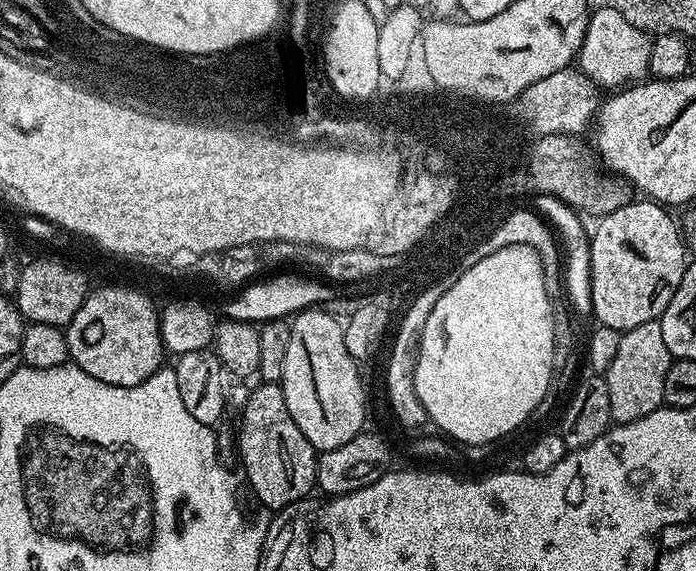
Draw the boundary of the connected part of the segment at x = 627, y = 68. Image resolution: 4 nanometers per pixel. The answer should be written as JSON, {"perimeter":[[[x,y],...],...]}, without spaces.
{"perimeter":[[[595,9],[588,17],[588,29],[578,53],[578,68],[601,89],[623,89],[649,75],[652,41],[653,37],[648,32],[631,25],[618,10]]]}

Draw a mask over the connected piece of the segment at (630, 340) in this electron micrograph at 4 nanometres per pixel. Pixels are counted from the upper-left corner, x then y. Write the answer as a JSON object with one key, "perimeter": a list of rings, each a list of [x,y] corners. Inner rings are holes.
{"perimeter":[[[659,320],[642,322],[621,335],[614,362],[603,373],[610,390],[610,414],[616,424],[629,424],[646,414],[656,412],[664,404],[662,389],[666,383],[666,370],[670,370],[674,357],[666,350]]]}

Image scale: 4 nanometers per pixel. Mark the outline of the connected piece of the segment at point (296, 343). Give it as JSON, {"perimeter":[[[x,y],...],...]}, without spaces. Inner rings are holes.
{"perimeter":[[[311,307],[307,311],[297,312],[290,320],[292,329],[290,330],[290,343],[286,349],[286,366],[284,367],[284,378],[282,387],[284,389],[284,397],[286,398],[286,410],[290,410],[290,418],[294,418],[294,422],[298,426],[298,430],[302,430],[302,434],[306,434],[306,438],[316,449],[317,453],[329,452],[338,446],[342,446],[346,442],[350,442],[350,438],[354,438],[365,427],[364,424],[364,384],[360,381],[360,372],[356,369],[358,365],[357,357],[351,356],[346,350],[346,342],[344,341],[344,330],[340,326],[340,321],[336,317],[331,316],[326,310],[319,307]]]}

